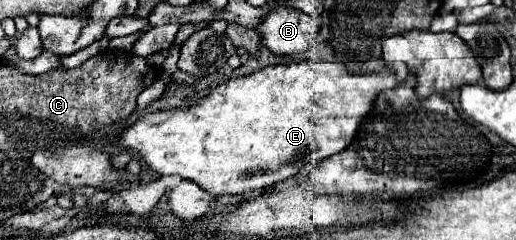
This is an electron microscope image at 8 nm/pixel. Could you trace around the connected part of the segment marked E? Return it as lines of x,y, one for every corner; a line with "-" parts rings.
299,61
263,67
251,75
229,79
211,89
197,105
189,109
155,111
141,117
117,137
117,147
137,153
155,175
179,175
197,183
211,195
245,193
251,189
271,187
299,173
309,161
323,161
343,151
355,137
359,123
373,109
373,99
383,89
397,85
389,69
371,75
357,75
345,63

